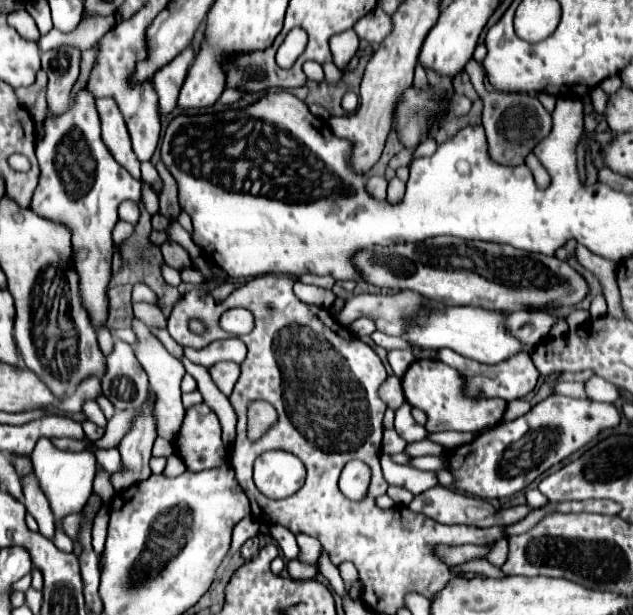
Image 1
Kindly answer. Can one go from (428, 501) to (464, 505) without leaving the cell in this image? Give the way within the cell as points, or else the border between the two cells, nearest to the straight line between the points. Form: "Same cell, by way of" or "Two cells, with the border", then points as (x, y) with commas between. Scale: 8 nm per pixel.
Same cell, by way of (431, 494)

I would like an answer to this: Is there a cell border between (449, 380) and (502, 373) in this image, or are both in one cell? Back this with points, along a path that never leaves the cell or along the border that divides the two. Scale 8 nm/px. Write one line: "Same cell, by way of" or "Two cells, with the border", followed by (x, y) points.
Two cells, with the border (437, 359), (444, 365), (451, 366), (451, 368), (459, 371), (464, 382), (462, 393), (466, 397), (475, 400), (502, 398), (508, 403)

